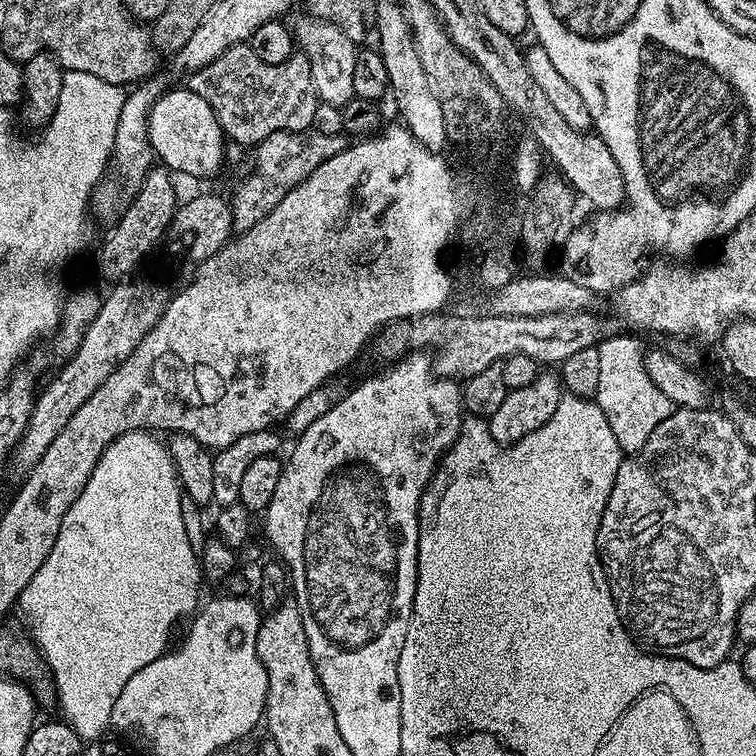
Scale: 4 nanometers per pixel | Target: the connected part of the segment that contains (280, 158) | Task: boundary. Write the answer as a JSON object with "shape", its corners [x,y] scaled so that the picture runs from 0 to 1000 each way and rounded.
{"shape":[[[419,172],[399,175],[364,175],[357,177],[345,190],[337,192],[339,213],[333,217],[333,229],[312,249],[312,255],[304,259],[308,280],[308,308],[316,310],[331,304],[336,294],[347,294],[389,246],[405,241],[426,214],[442,209],[463,189],[459,179],[429,177]]]}

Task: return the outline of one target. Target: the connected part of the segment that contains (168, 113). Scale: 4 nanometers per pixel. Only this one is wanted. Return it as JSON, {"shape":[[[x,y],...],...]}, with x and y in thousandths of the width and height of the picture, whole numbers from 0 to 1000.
{"shape":[[[247,114],[220,119],[204,135],[196,152],[196,185],[205,210],[229,229],[243,233],[278,233],[296,212],[296,169],[278,135],[257,124]]]}

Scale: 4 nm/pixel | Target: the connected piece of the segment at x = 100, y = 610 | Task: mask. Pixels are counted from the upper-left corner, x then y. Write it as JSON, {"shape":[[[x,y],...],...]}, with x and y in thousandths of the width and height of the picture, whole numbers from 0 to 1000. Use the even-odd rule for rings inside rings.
{"shape":[[[194,569],[169,571],[151,585],[146,585],[143,594],[132,602],[130,616],[124,616],[114,643],[108,648],[108,653],[103,653],[98,669],[93,669],[93,675],[87,675],[87,680],[82,685],[82,696],[77,701],[77,712],[71,712],[69,725],[85,725],[85,730],[79,730],[79,735],[85,735],[85,741],[90,741],[90,767],[69,767],[69,772],[63,772],[63,778],[58,778],[58,788],[53,788],[53,810],[48,810],[48,831],[34,831],[36,840],[45,848],[45,856],[56,869],[57,877],[60,873],[65,886],[69,888],[69,899],[74,903],[74,921],[79,925],[81,939],[85,940],[83,951],[98,967],[106,970],[107,980],[111,981],[131,980],[136,975],[132,972],[140,966],[144,967],[148,955],[148,930],[156,923],[156,918],[161,918],[161,907],[169,901],[171,894],[183,892],[183,886],[188,886],[188,881],[204,876],[204,870],[214,866],[213,858],[206,857],[206,852],[220,851],[228,841],[228,829],[243,813],[247,816],[250,812],[258,811],[266,798],[267,758],[262,733],[259,728],[254,728],[251,701],[246,694],[238,693],[243,688],[245,667],[241,660],[238,635],[233,630],[231,616],[228,614],[226,601],[222,599],[221,591],[213,585],[210,587],[206,581],[208,578]],[[95,741],[101,741],[101,751],[106,751],[106,746],[111,746],[111,757],[116,757],[116,741],[127,741],[127,746],[122,746],[122,757],[127,757],[127,762],[101,762],[101,772],[95,772]]]}

